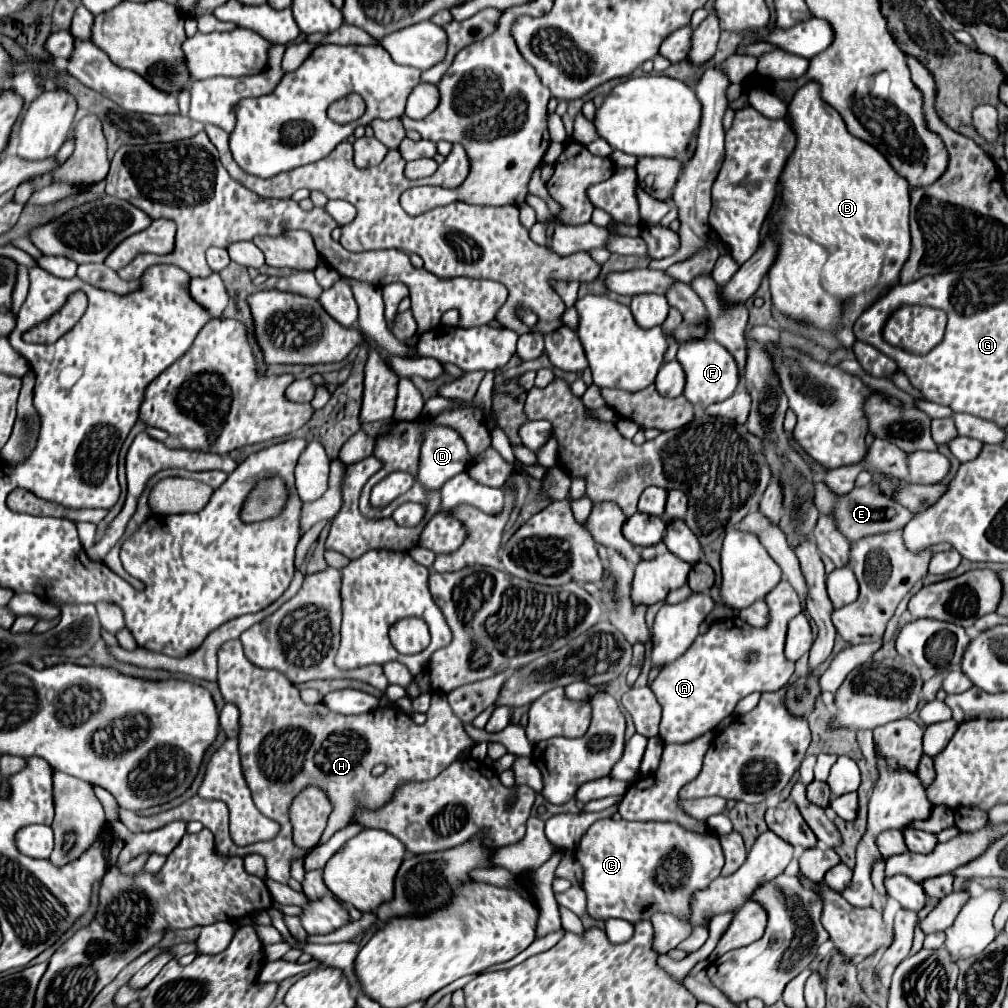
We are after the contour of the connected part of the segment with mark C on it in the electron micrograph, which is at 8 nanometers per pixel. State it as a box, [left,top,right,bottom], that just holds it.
[574,818,724,924]

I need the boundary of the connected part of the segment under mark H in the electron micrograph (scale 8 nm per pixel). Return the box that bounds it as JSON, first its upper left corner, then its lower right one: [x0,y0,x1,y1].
[118,640,476,884]

